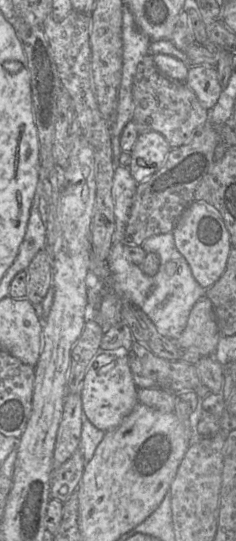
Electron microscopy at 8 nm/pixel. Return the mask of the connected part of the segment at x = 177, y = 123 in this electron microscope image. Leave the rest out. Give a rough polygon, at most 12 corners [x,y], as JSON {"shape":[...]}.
{"shape":[[146,54],[137,66],[132,121],[171,149],[188,143],[208,111],[185,82]]}

